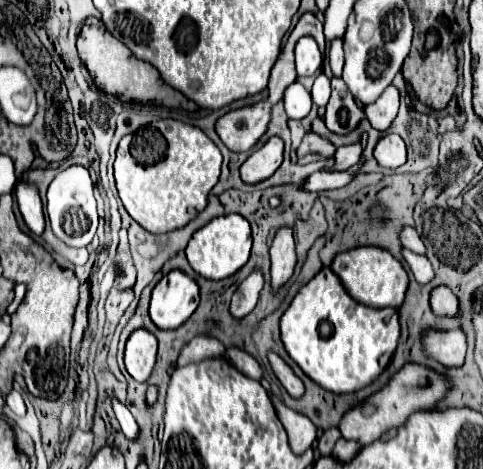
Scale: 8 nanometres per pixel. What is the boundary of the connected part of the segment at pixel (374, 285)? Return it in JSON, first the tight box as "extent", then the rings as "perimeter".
{"extent":[330,246,408,308],"perimeter":[[[358,246],[342,252],[334,258],[330,266],[342,280],[344,288],[362,304],[372,308],[400,308],[404,302],[404,294],[408,290],[408,274],[404,266],[384,248],[378,246]]]}

